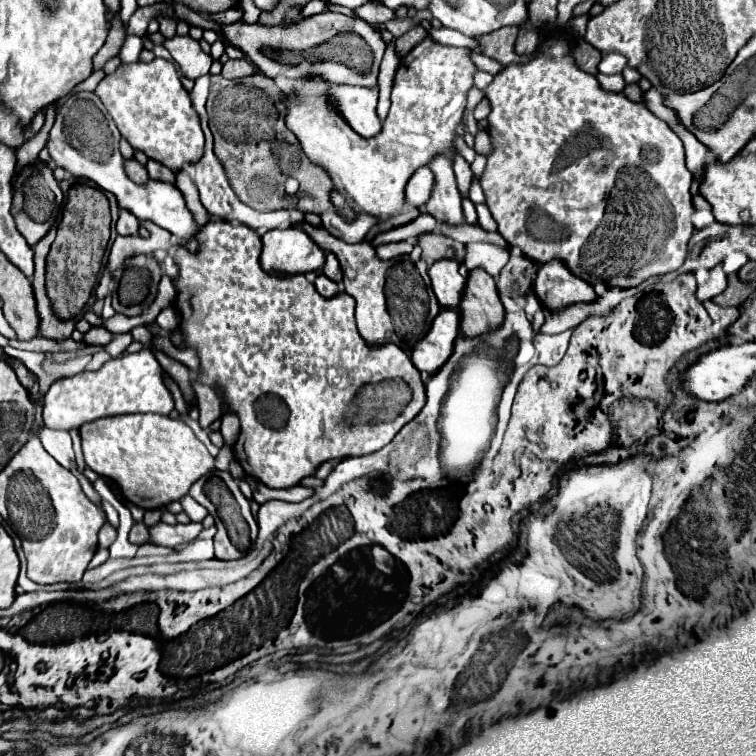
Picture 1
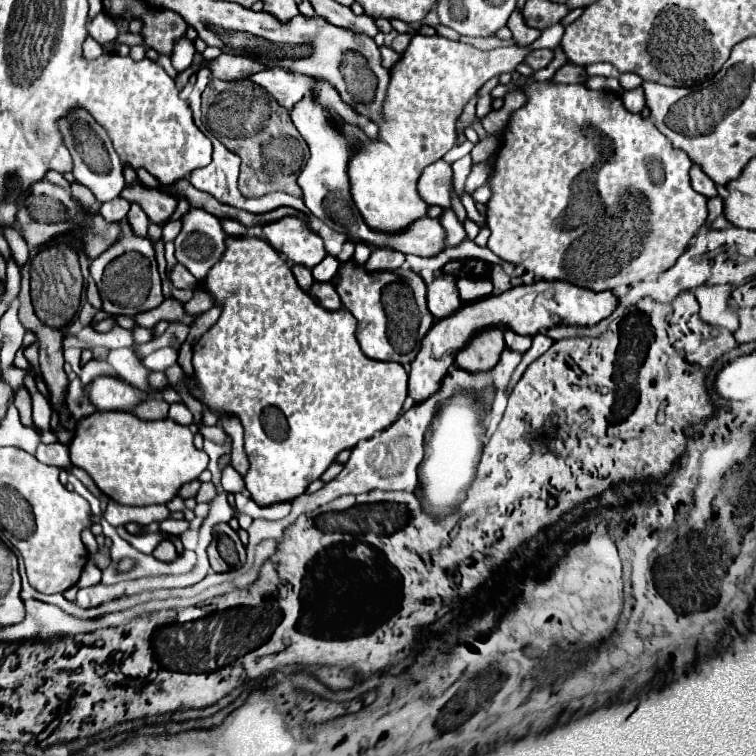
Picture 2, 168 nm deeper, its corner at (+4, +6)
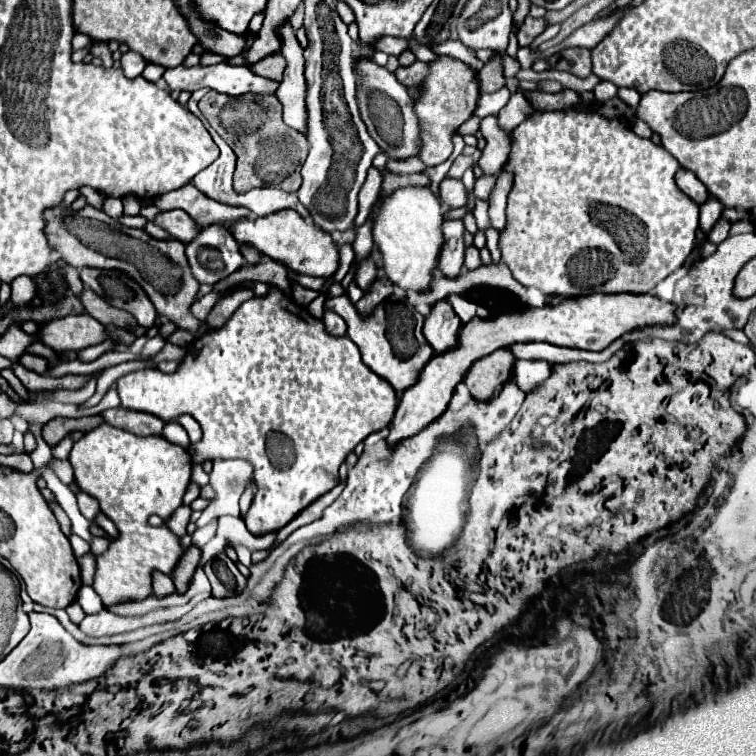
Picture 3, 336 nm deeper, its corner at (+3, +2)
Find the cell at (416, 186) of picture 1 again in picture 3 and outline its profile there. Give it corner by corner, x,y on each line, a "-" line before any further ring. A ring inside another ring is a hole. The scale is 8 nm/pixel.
443,179
441,181
441,193
439,199
441,203
445,203
449,209
455,207
465,207
467,205
467,195
469,191
465,189
465,185
457,179

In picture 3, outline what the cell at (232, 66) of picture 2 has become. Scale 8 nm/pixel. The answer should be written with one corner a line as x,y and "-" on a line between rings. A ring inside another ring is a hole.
279,53
279,55
269,55
269,59
263,59
261,63
255,63
255,65
251,67
251,71
253,71
255,75
261,75
261,77
265,77
265,79
271,79
271,81
281,83
285,65
287,65
287,61
285,61
285,57

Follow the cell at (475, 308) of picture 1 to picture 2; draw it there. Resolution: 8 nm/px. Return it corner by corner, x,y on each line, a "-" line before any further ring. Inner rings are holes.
486,327
482,331
478,331
466,343
466,347
462,347
458,351
456,365
462,369
468,369
468,371
492,369
498,363
504,347
506,347
506,343
504,343
502,331
498,327

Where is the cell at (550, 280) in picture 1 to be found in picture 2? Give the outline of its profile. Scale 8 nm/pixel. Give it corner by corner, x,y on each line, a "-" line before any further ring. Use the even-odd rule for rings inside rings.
536,281
532,285
518,285
502,295
490,295
482,301
472,301
462,305
458,311
448,315
446,319
436,321
426,337
422,339
422,347
416,359
410,363
410,379
408,379
408,395
414,397
416,403
434,395
440,387
440,379
454,365
456,351
468,343
472,331
480,327
488,327
488,323
504,323
512,331
520,335
536,335
540,329
552,329
556,325
594,325
608,317
616,309
616,297
610,291
596,293
584,287
576,287
566,281
-
546,291
552,291
550,297
544,297

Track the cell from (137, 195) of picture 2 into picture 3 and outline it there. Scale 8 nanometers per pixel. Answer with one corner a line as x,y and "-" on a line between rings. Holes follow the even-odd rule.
173,209
173,211
161,213
155,219
155,223
159,227
167,229
171,233
171,237
175,237
179,241
185,241
185,243
191,243
199,235
199,231
201,231
201,227
181,209

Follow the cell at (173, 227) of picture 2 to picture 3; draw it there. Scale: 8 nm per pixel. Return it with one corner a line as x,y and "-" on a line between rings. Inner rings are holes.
183,185
175,191
169,191
165,195
154,198
154,205
161,210
183,209
187,211
195,223
201,227
213,225
213,223
227,223
227,221
239,221
249,215
249,209
245,207
231,207
221,205
201,191
197,191
193,185

